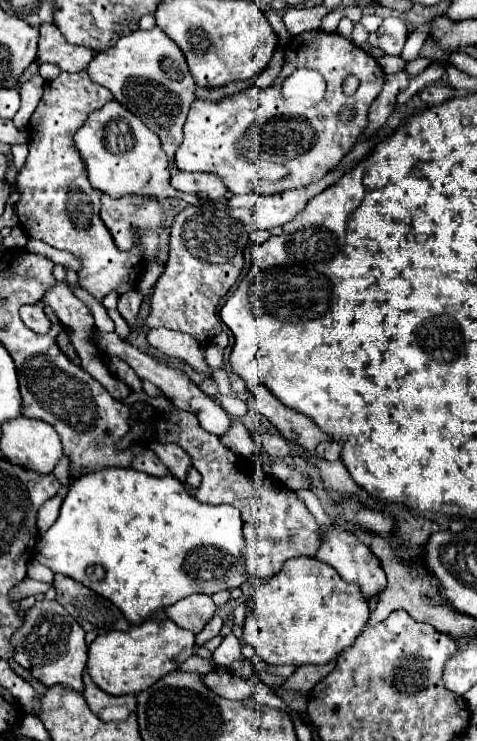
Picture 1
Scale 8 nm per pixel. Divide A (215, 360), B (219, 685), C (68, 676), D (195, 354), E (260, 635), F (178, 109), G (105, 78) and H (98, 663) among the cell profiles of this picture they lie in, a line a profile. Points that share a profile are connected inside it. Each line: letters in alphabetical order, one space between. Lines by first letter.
A
B
C
D
E
F G
H

